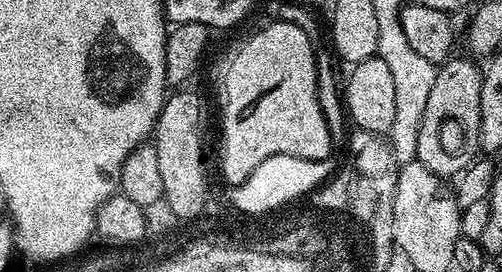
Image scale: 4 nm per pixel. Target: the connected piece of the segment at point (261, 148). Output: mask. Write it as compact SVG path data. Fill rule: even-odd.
M272 20L272 25L267 25L264 29L259 29L235 54L231 57L231 62L227 65L227 74L223 77L223 154L219 157L219 169L223 172L223 177L228 181L228 186L244 184L249 175L253 174L265 159L275 155L299 156L307 160L325 160L332 156L331 152L331 129L327 126L327 117L323 114L323 105L319 102L319 77L315 74L315 45L307 37L301 27L294 26L293 23Z

